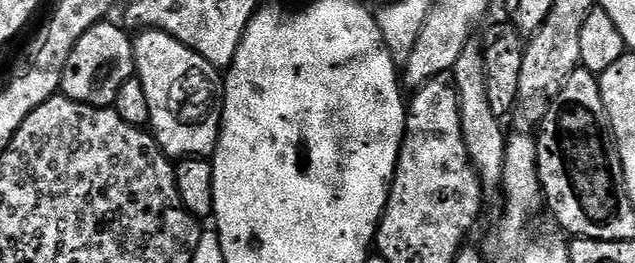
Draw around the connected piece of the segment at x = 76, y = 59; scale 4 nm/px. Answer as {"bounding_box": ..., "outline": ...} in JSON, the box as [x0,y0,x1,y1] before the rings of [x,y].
{"bounding_box":[60,23,137,108],"outline":[[[97,23],[79,38],[61,75],[60,91],[80,104],[97,108],[116,105],[117,95],[128,80],[134,79],[137,71],[134,37],[120,23],[109,23]]]}

